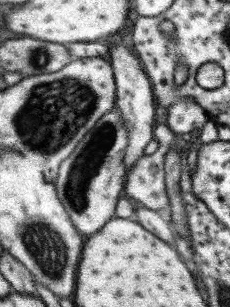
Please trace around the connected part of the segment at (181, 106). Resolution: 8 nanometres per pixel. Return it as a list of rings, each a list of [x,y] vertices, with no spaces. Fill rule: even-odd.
[[[179,100],[166,109],[166,125],[171,133],[179,136],[201,128],[210,120],[199,104],[193,104],[193,100]]]

